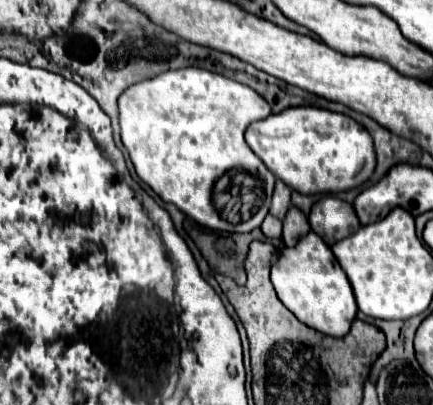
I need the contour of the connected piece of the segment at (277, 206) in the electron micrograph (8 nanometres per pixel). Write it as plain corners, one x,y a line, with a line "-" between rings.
277,179
277,185
275,185
275,193
273,193
273,201
271,201
269,213
275,215
277,219
283,219
289,207
291,207
291,189
289,189
281,179

